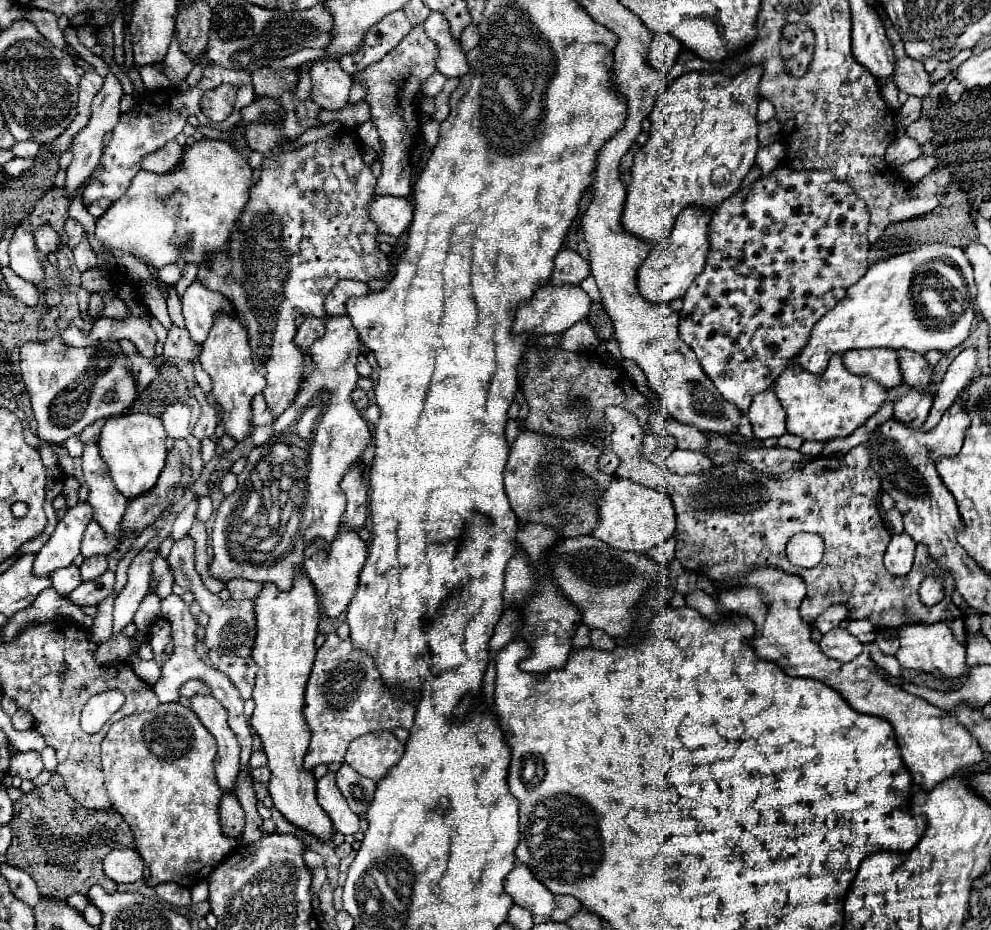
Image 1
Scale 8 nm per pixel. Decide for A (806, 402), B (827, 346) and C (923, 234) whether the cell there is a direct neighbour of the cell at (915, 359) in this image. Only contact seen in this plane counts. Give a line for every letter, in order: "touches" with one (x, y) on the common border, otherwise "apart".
A: apart
B: touches (910, 349)
C: apart

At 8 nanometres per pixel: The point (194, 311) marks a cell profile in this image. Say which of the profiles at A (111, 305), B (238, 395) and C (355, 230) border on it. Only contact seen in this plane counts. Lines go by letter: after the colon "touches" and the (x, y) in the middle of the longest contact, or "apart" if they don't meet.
A: apart
B: touches (212, 323)
C: touches (215, 290)

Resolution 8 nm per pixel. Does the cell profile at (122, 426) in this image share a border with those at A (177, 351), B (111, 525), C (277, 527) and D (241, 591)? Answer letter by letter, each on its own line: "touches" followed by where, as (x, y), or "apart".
A: apart
B: touches (109, 472)
C: apart
D: apart

